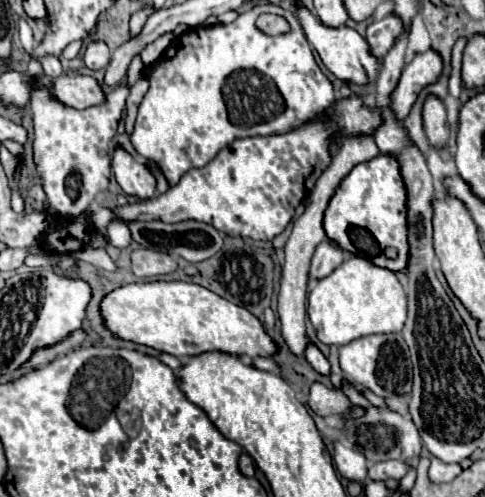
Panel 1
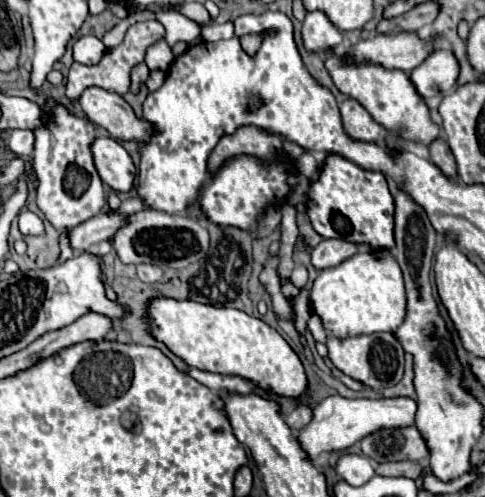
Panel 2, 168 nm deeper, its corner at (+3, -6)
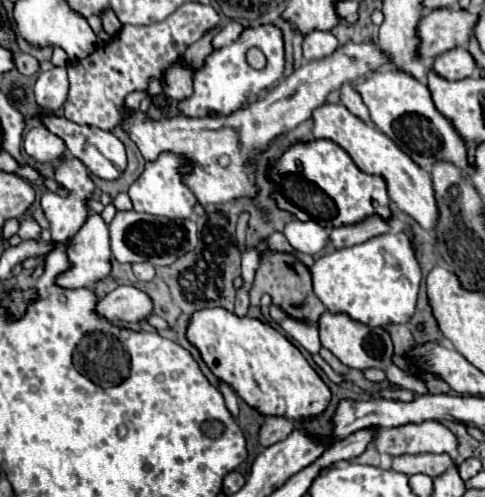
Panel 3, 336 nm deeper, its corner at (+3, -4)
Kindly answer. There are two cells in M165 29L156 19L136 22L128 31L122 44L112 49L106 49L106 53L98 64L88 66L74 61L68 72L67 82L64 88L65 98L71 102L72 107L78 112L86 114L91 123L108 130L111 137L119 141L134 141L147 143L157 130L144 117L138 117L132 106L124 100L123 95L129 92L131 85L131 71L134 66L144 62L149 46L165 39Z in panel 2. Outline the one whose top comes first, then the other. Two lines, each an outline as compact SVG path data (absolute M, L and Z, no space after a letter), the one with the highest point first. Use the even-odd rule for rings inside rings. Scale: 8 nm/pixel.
M156 19L136 22L128 31L122 44L112 49L106 49L106 53L100 59L98 64L88 66L74 61L68 72L67 82L64 88L65 98L71 102L72 107L78 108L78 99L90 87L98 87L107 92L124 95L129 92L131 85L131 71L134 66L144 62L146 51L149 46L153 46L156 42L165 39L165 29L161 22Z
M90 87L78 99L78 112L86 114L91 123L108 130L119 141L147 143L157 130L144 117L138 117L123 95Z

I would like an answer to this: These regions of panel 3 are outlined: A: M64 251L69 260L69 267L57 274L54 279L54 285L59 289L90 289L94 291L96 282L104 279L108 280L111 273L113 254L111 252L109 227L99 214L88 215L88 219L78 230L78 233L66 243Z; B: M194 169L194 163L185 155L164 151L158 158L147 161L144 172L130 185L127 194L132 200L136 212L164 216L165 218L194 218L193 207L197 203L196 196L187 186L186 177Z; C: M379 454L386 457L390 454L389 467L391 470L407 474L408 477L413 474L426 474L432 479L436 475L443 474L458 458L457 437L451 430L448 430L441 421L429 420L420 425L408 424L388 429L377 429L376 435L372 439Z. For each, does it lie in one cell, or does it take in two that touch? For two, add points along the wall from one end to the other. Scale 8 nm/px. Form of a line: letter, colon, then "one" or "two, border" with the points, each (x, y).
A: one
B: one
C: two, border (390, 458), (404, 453), (431, 452), (447, 453), (454, 459)

